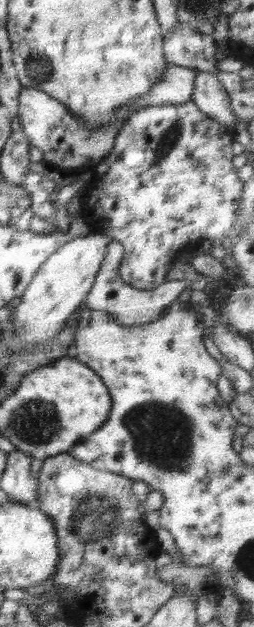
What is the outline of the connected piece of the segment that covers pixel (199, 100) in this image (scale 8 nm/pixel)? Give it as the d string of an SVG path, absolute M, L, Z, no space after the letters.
M196 70L194 93L191 101L204 115L220 124L226 132L231 131L236 124L236 116L229 95L214 74Z

